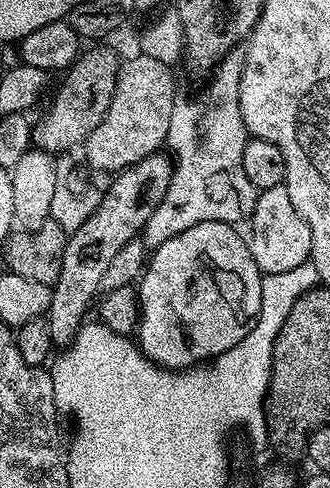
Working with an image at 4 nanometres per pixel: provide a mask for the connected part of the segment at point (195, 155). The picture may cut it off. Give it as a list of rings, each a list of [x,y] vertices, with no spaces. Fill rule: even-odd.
[[[230,51],[226,53],[224,59],[212,70],[211,76],[208,78],[208,80],[210,79],[209,86],[202,91],[201,97],[193,97],[190,101],[178,100],[171,111],[167,149],[175,158],[175,164],[167,193],[163,195],[159,207],[155,207],[151,219],[147,219],[145,224],[143,240],[146,246],[156,247],[167,243],[167,239],[187,231],[187,227],[195,227],[195,223],[204,221],[237,223],[241,217],[241,209],[242,217],[243,214],[252,213],[259,190],[249,182],[247,175],[243,175],[242,157],[247,134],[237,103],[239,79],[244,66],[244,52]]]

